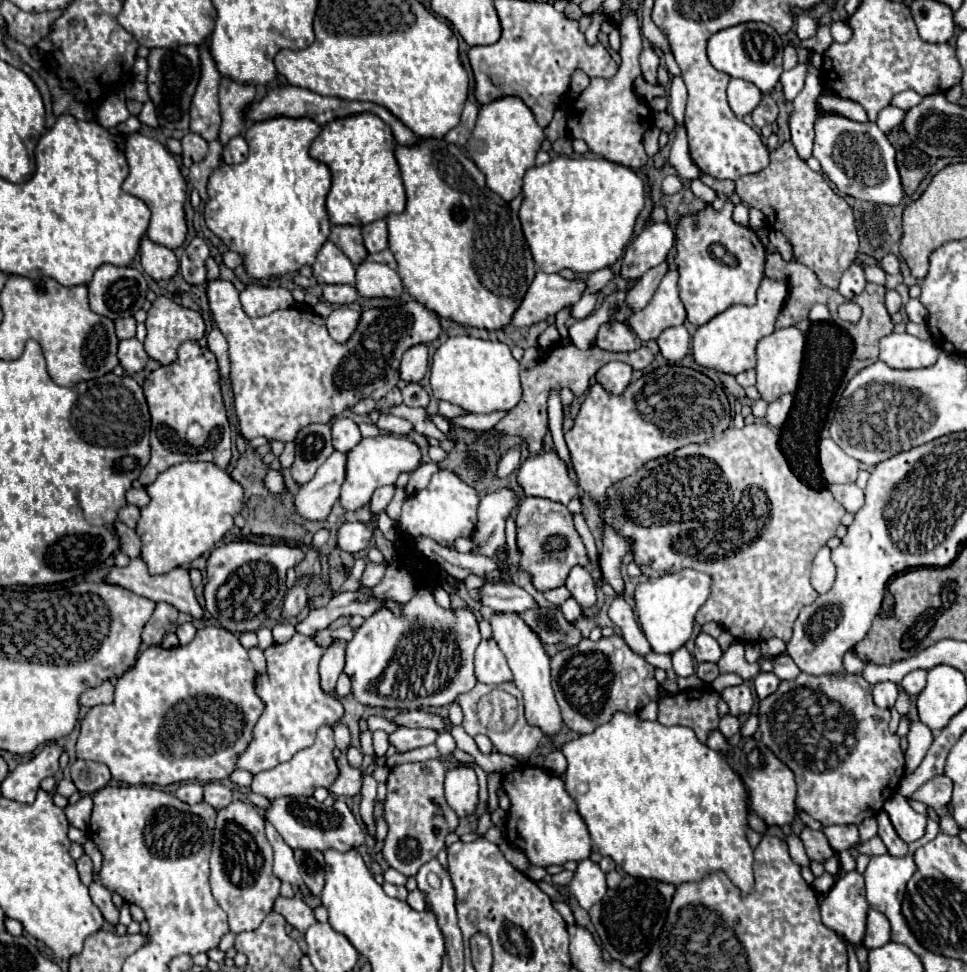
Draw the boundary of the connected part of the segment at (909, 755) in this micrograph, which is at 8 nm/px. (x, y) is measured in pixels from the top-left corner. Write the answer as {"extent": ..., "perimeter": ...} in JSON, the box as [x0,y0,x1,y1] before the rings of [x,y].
{"extent":[904,718,934,772],"perimeter":[[[918,718],[910,720],[908,748],[904,752],[904,756],[906,756],[906,772],[912,772],[922,762],[922,758],[926,756],[932,740],[934,740],[932,730],[926,724],[922,724]]]}

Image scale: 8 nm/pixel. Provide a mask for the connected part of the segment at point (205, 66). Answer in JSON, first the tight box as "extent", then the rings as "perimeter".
{"extent":[190,40,222,142],"perimeter":[[[208,40],[200,46],[200,58],[202,58],[202,76],[190,106],[190,130],[200,134],[206,142],[212,142],[218,138],[220,128],[218,86],[222,76],[208,52]]]}

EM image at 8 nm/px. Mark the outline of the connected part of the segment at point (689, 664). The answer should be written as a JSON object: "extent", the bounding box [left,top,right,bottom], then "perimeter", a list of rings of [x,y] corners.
{"extent":[672,646,694,676],"perimeter":[[[686,646],[678,648],[674,654],[672,654],[672,664],[674,664],[674,670],[678,676],[692,676],[694,674],[694,660],[690,656],[690,652],[686,650]]]}

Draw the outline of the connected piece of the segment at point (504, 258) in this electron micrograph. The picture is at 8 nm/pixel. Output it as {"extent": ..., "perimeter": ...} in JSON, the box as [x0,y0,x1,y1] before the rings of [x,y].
{"extent":[386,138,536,330],"perimeter":[[[426,138],[420,140],[420,144],[414,146],[396,146],[396,160],[402,172],[402,182],[406,188],[406,210],[402,214],[388,214],[386,224],[388,224],[388,248],[394,254],[396,262],[398,262],[398,274],[402,278],[404,290],[420,304],[424,304],[428,310],[436,312],[440,318],[448,318],[452,322],[464,324],[464,326],[474,326],[474,328],[484,328],[484,330],[504,330],[510,322],[512,316],[516,312],[516,308],[520,306],[520,300],[524,300],[524,292],[528,292],[528,284],[532,284],[534,276],[536,276],[536,262],[532,260],[532,254],[528,252],[528,244],[524,240],[522,234],[522,226],[520,226],[520,218],[518,212],[514,212],[510,208],[508,202],[504,202],[498,194],[494,194],[486,182],[484,182],[484,174],[478,170],[478,166],[464,154],[462,148],[448,144],[444,138]]]}

